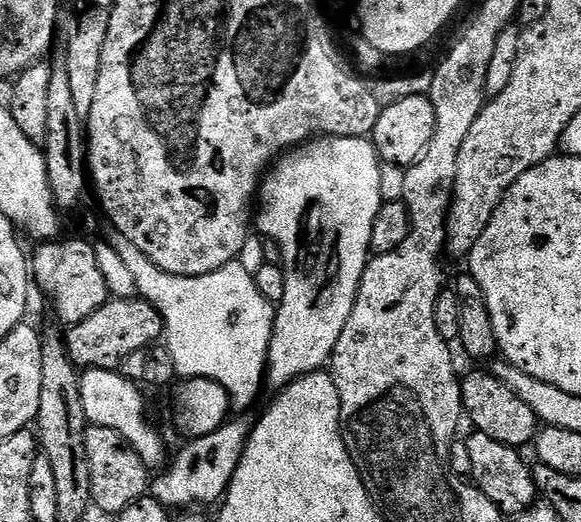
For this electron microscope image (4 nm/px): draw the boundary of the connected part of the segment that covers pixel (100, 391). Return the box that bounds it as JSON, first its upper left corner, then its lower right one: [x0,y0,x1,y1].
[79,369,166,465]

